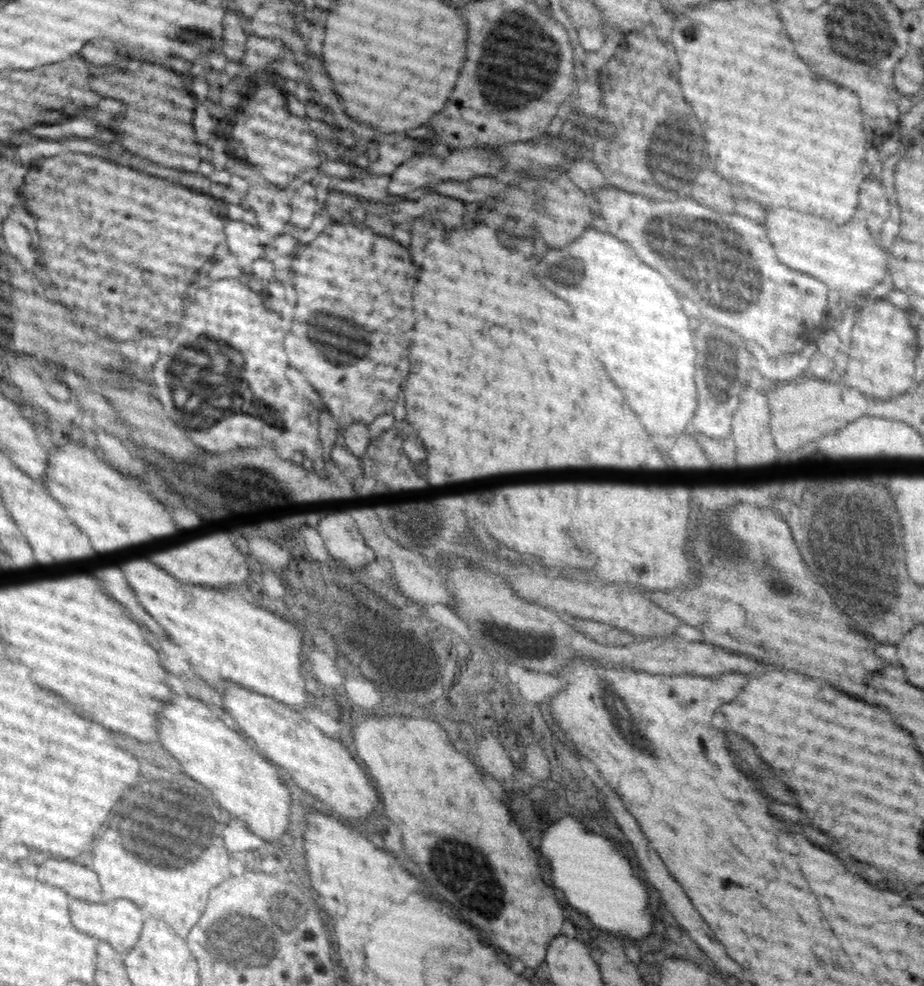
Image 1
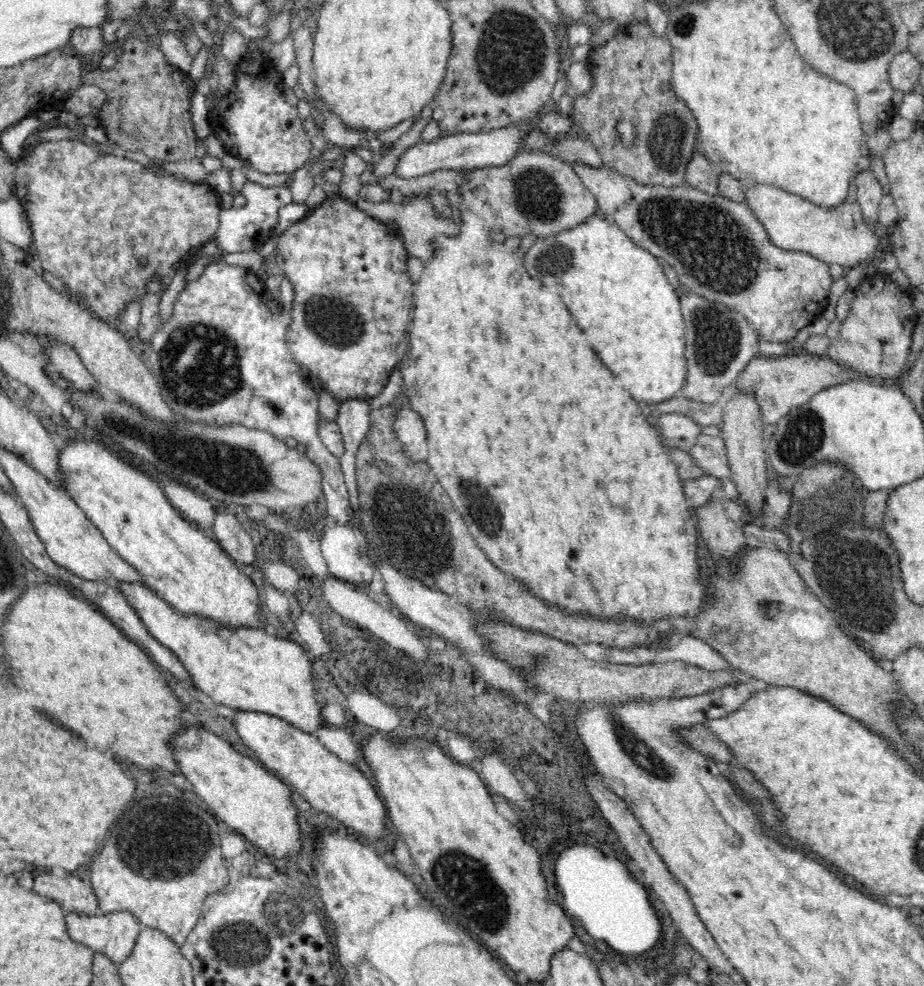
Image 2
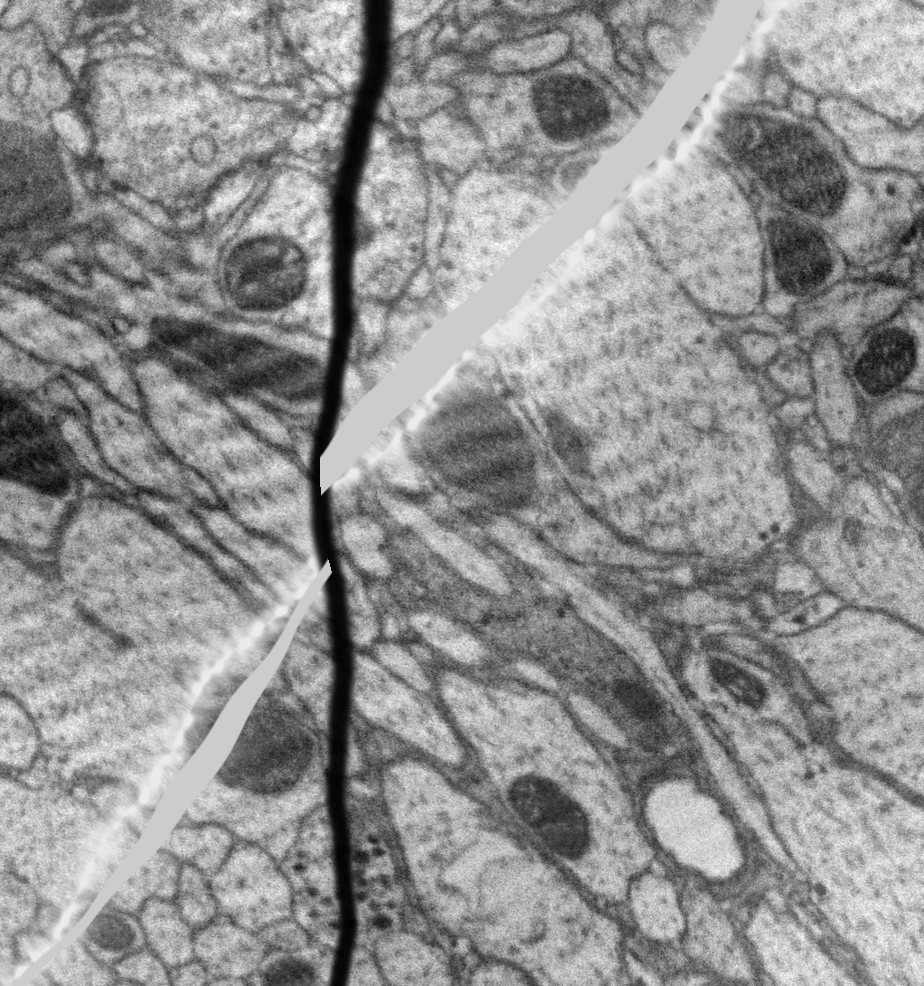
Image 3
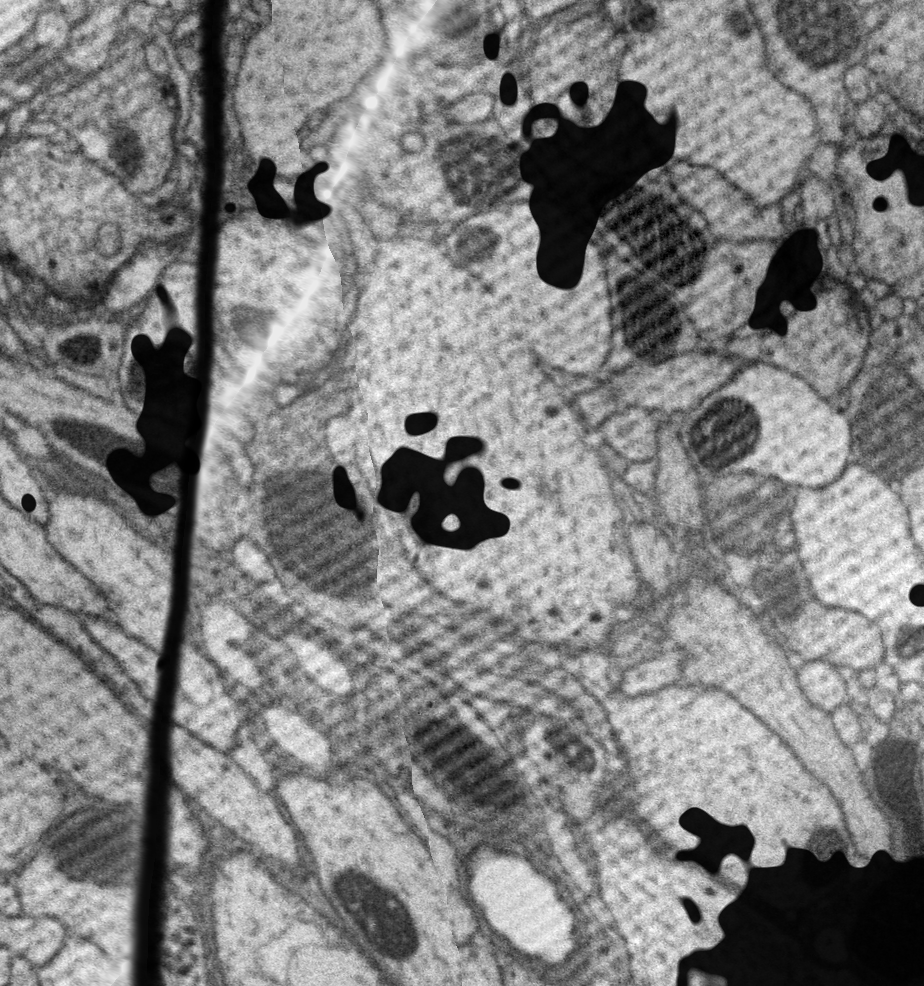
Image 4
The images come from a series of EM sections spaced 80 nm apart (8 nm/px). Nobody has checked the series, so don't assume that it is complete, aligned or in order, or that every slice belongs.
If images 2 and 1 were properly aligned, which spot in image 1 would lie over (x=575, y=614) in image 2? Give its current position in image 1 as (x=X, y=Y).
(x=572, y=592)

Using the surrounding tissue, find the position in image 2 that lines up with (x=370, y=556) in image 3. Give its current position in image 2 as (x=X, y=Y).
(x=320, y=647)

